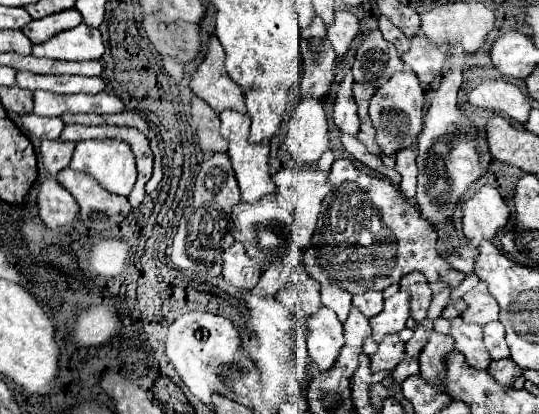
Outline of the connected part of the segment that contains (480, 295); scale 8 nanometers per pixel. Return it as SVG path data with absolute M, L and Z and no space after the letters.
M477 286L475 290L467 292L463 300L469 306L463 312L463 316L461 316L465 322L485 326L491 320L497 320L497 316L499 316L499 304L495 302L495 298L491 298L491 294L487 292L487 286L483 286L483 288Z

